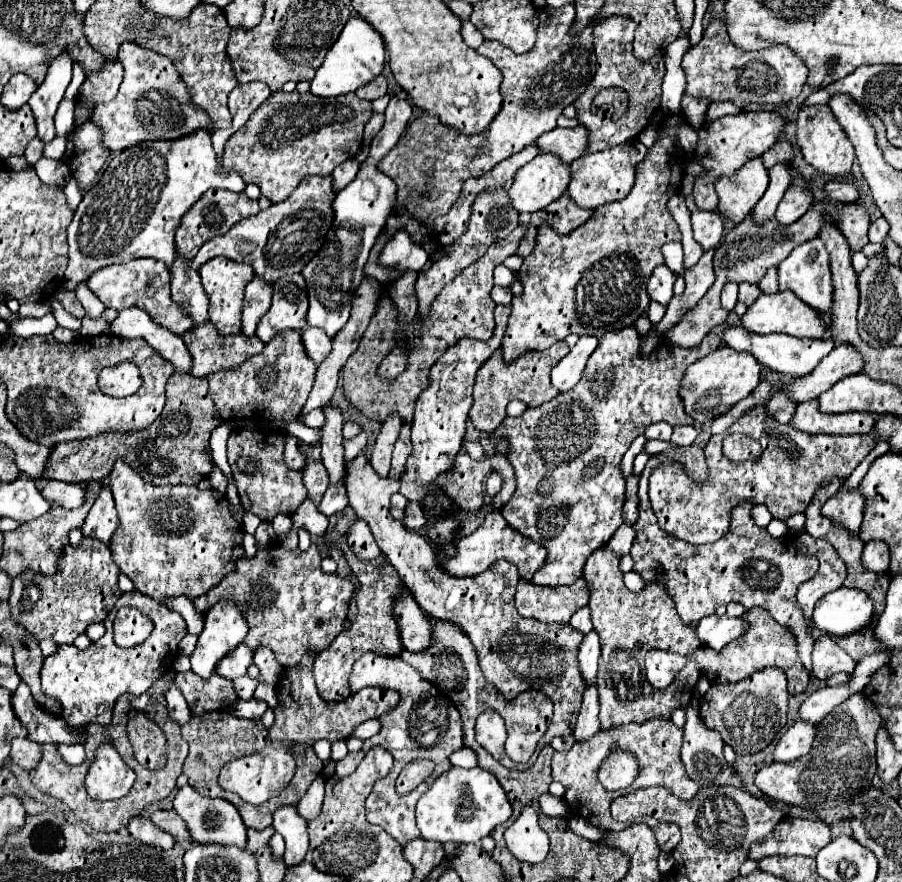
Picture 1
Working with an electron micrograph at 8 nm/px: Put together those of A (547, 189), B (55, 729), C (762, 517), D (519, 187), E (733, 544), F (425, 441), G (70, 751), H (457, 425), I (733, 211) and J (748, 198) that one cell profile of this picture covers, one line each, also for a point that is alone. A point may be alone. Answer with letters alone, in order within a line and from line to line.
A D
B
C
E
F H
G
I J

